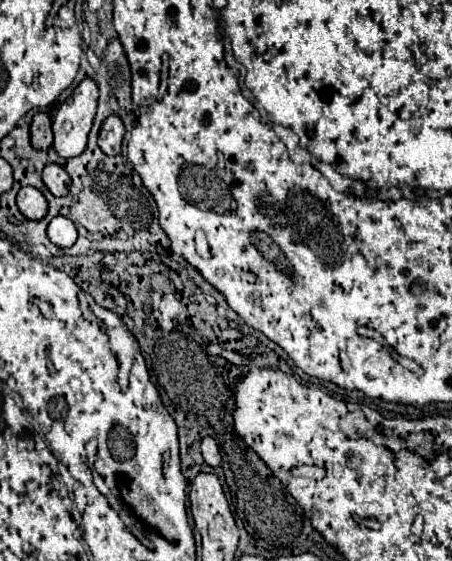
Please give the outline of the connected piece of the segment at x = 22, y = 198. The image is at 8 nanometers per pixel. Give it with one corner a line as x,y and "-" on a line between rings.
25,186
17,192
17,208
29,220
41,220
47,214
47,200
37,188

